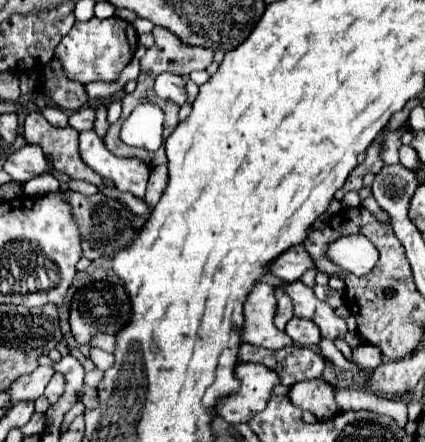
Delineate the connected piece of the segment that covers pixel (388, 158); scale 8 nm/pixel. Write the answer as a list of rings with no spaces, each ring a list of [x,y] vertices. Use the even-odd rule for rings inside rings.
[[[402,127],[402,129],[394,131],[394,133],[386,133],[384,145],[382,145],[382,159],[384,159],[386,165],[398,163],[398,149],[400,149],[400,145],[402,145],[402,143],[400,143],[400,135],[402,135],[404,131],[408,131],[408,127]]]

